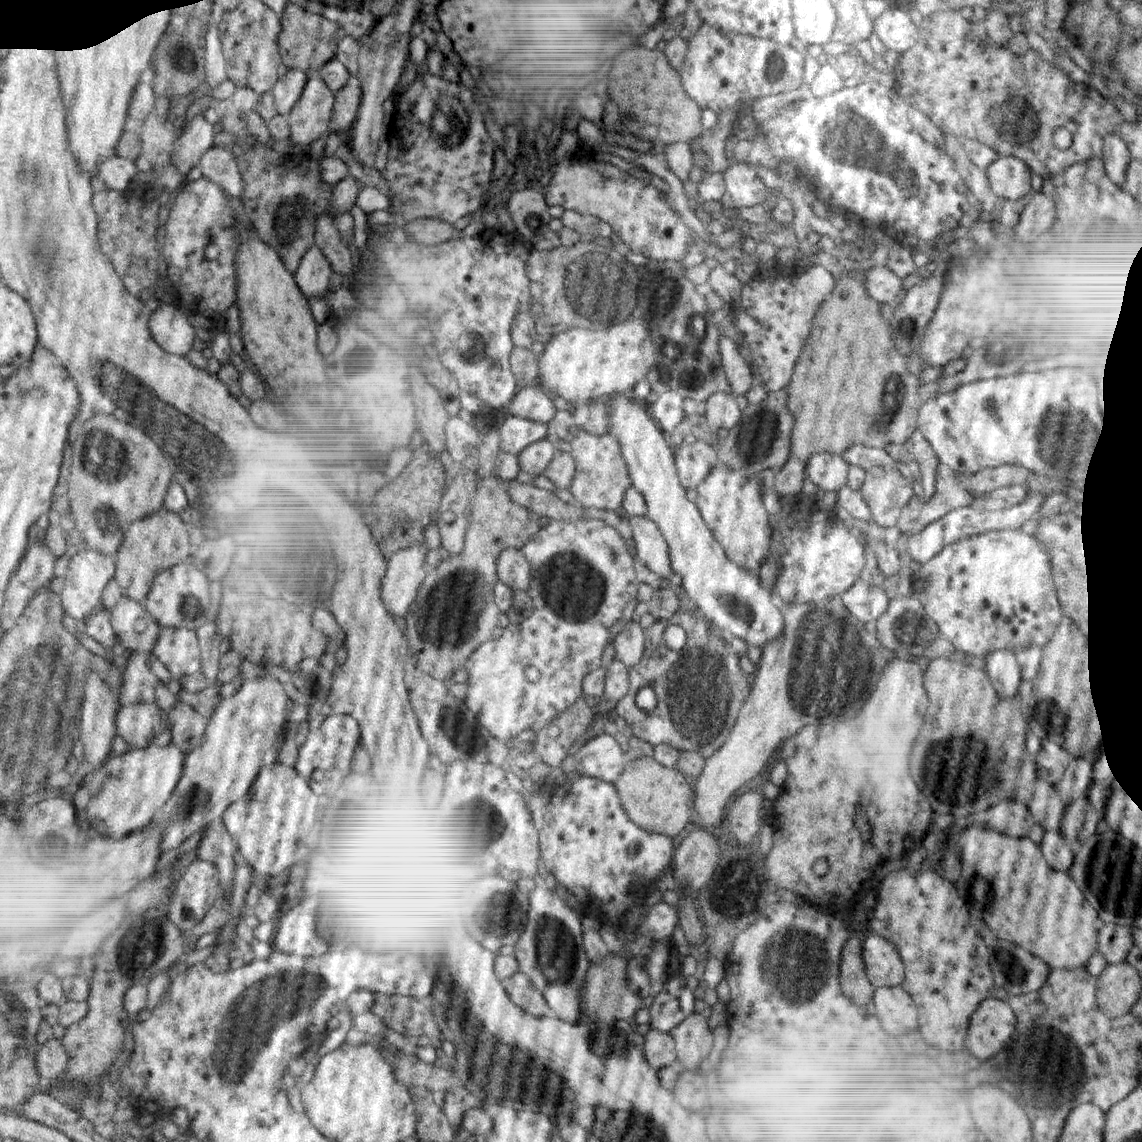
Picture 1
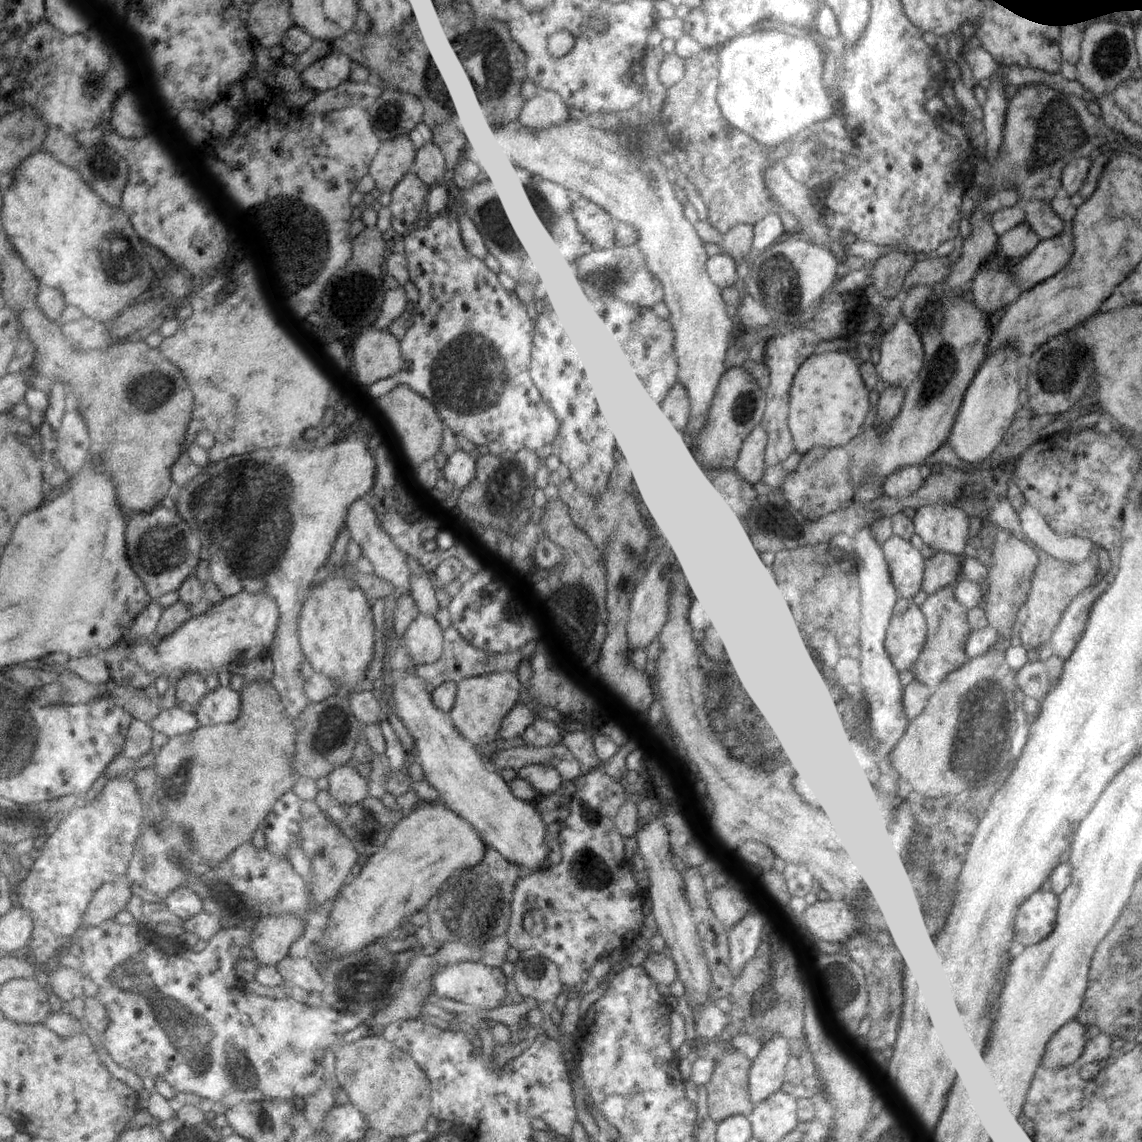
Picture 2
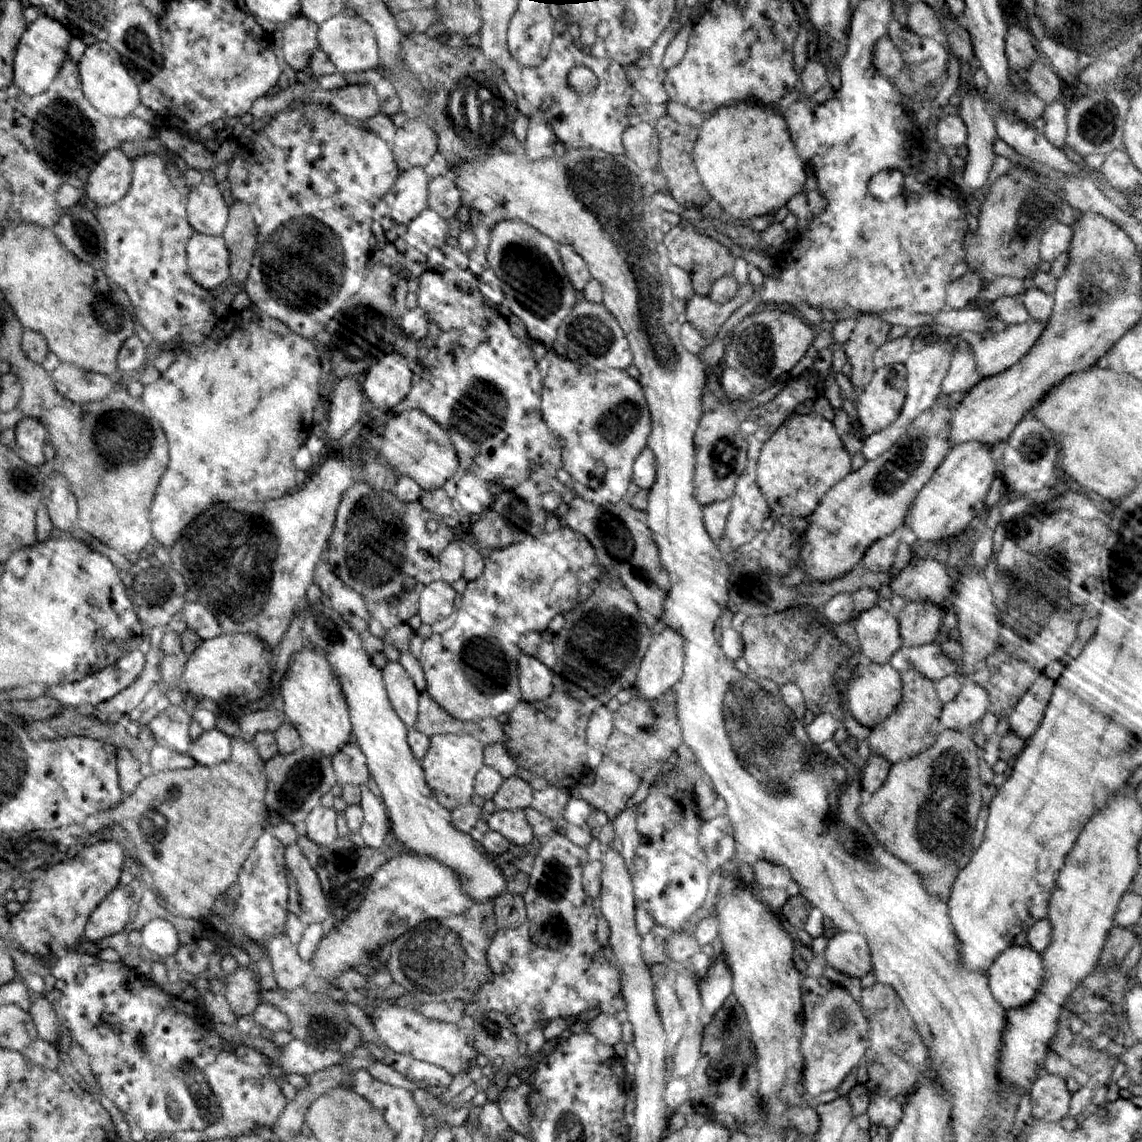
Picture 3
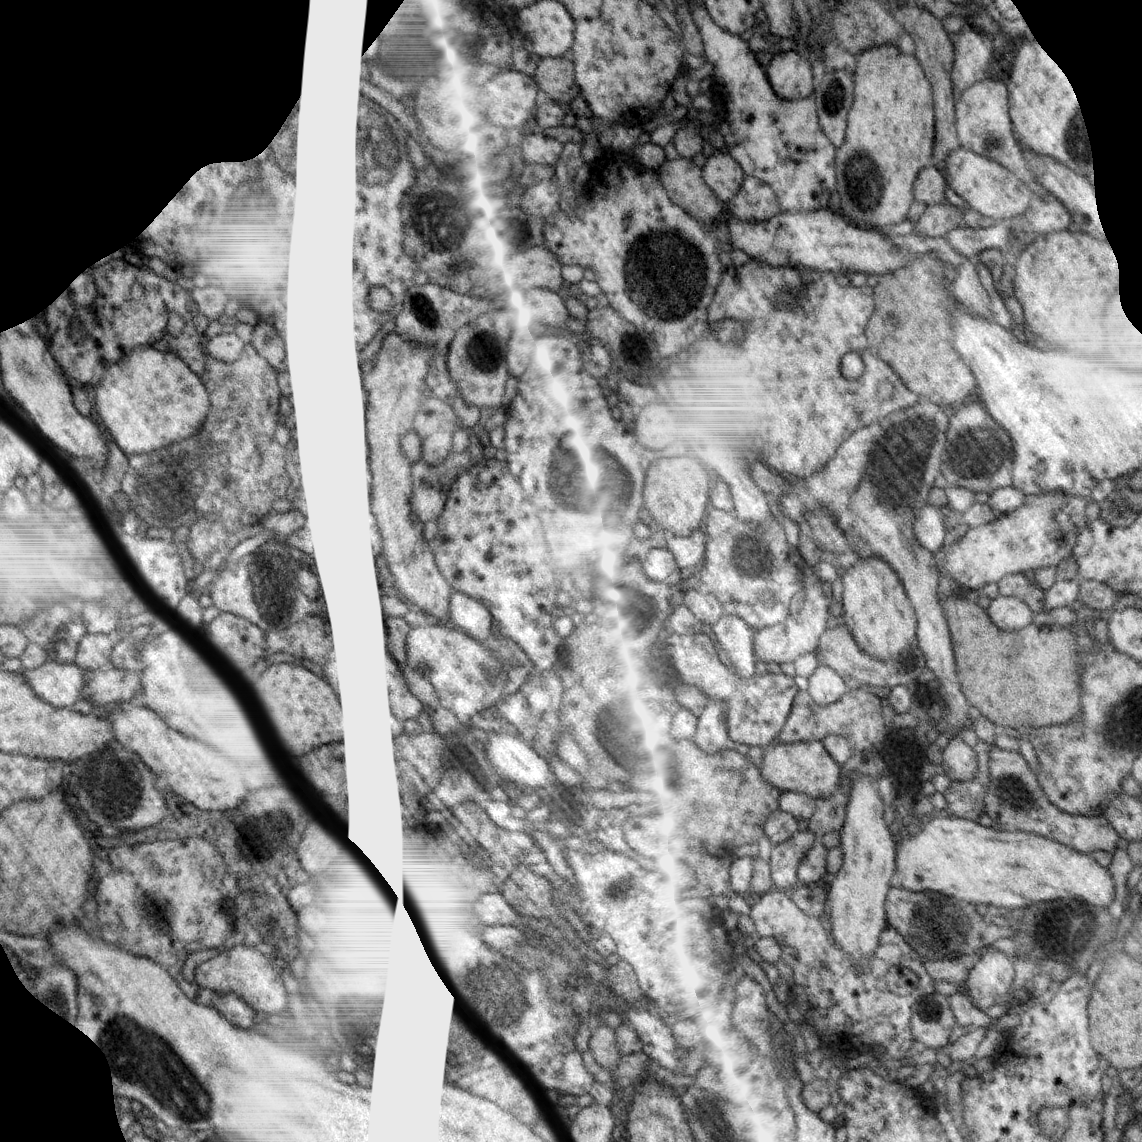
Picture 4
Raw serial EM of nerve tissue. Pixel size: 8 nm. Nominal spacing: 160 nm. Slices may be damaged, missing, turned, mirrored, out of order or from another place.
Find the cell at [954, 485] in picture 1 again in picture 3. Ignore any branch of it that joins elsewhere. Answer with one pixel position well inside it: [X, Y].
[131, 698]

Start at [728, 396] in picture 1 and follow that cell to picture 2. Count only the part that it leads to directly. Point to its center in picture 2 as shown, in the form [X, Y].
[347, 784]

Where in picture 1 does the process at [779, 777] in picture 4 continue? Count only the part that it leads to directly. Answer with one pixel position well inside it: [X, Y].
[601, 477]

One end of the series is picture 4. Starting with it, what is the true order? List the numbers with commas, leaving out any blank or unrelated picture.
4, 2, 3, 1

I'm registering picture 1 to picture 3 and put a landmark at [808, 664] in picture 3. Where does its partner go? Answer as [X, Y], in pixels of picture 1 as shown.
[248, 614]

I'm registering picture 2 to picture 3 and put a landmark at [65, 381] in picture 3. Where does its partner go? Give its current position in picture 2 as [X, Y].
[76, 339]

